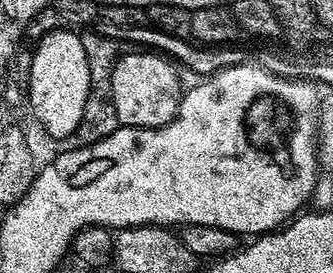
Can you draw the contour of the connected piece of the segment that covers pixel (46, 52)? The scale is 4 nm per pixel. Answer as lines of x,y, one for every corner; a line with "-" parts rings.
54,28
49,31
54,33
46,32
32,50
31,83
27,98
32,116
58,139
71,135
71,131
79,127
91,83
91,75
87,71
87,54
83,51
80,36
72,28
61,28
65,29

